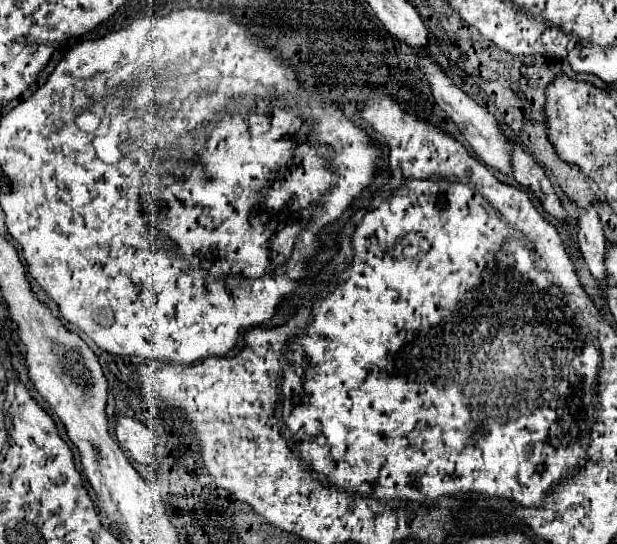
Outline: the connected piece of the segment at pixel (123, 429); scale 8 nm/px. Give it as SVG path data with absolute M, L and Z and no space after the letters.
M116 419L116 439L122 449L130 451L134 461L150 461L156 449L156 435L136 419Z

